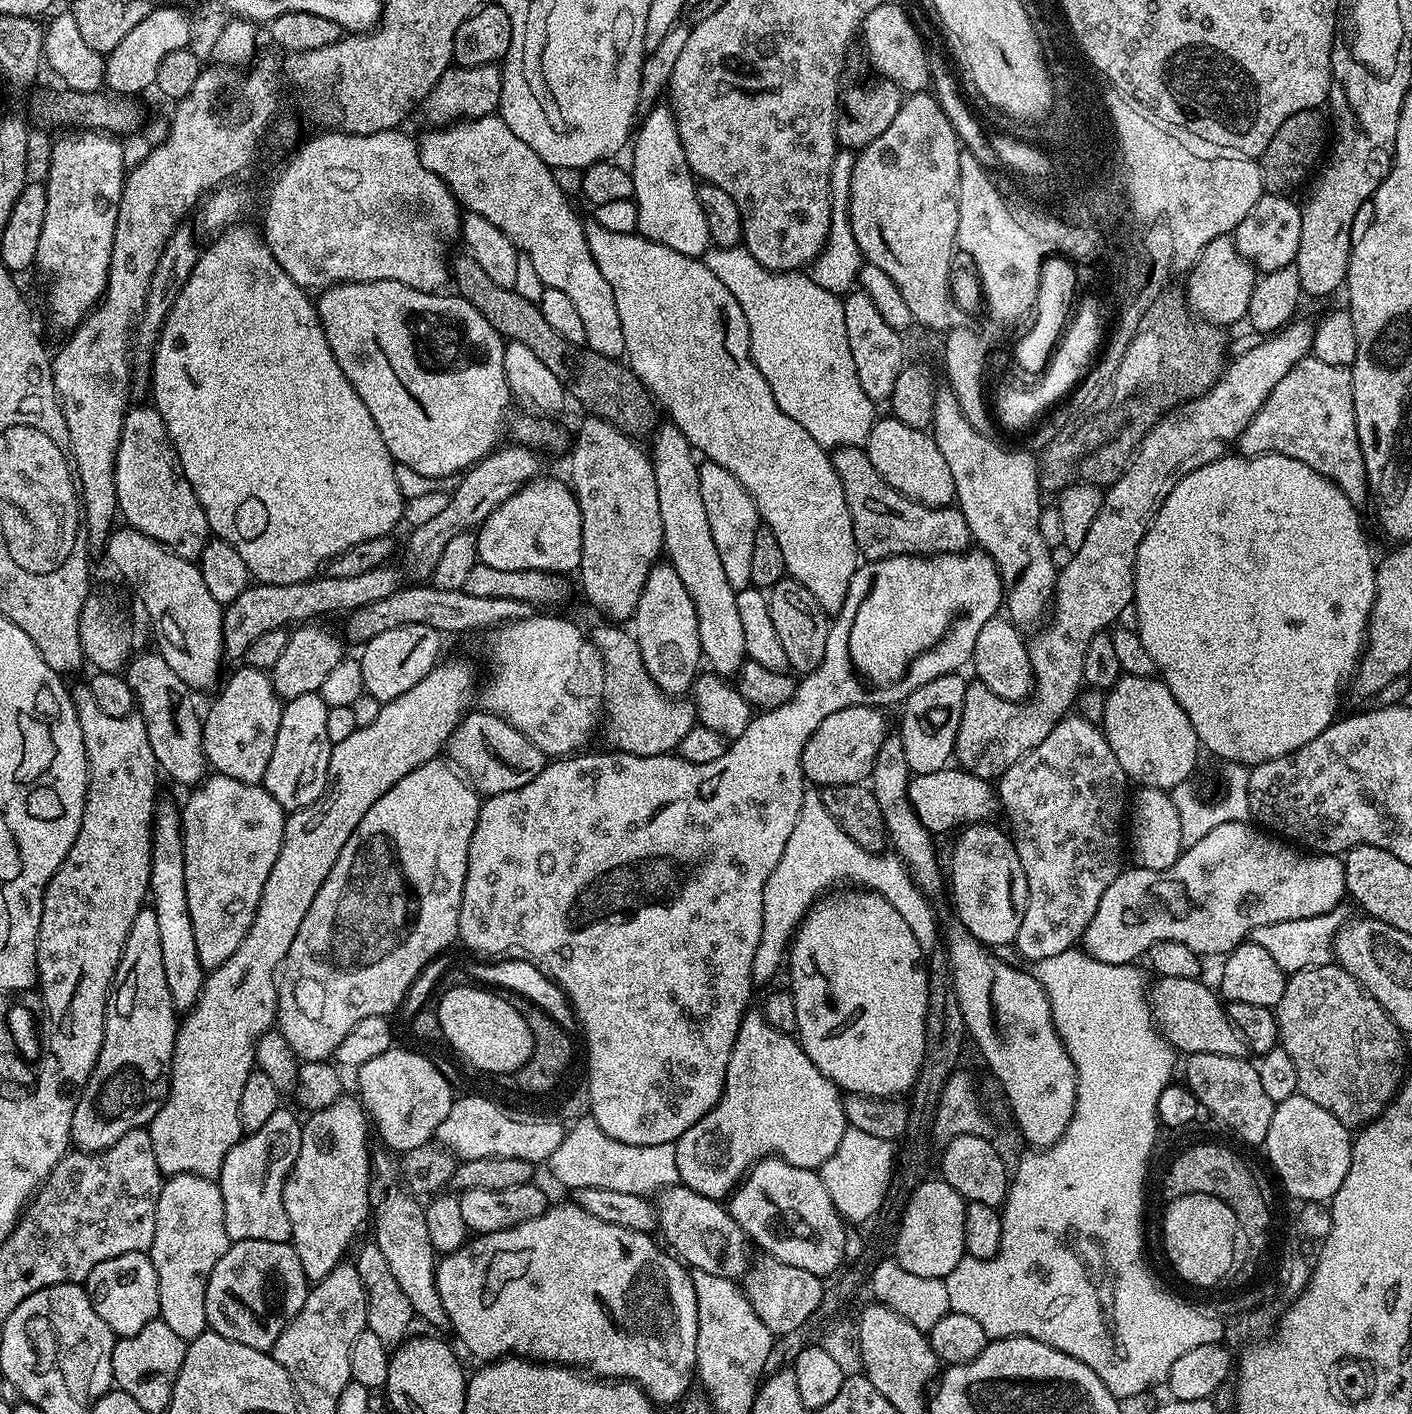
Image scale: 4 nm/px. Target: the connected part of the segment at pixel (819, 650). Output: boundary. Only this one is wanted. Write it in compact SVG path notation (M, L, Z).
M791 578L779 580L767 593L767 598L770 619L782 642L782 650L786 650L789 669L799 674L813 672L826 654L826 638L830 627L829 617L818 606L818 598L814 598L806 586Z

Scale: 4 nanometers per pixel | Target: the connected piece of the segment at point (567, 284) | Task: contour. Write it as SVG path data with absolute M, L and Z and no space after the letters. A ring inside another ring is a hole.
M496 114L484 116L482 119L459 121L451 126L436 126L428 131L432 132L426 133L418 140L422 166L442 178L468 212L494 222L498 230L502 230L516 243L521 253L529 255L545 288L562 290L573 300L586 330L584 344L587 347L598 354L623 357L622 318L618 318L618 302L614 302L614 290L610 290L610 282L602 278L602 270L598 270L590 254L590 246L584 233L585 221L580 221L575 210L567 204L568 200L553 169L530 146L522 142Z

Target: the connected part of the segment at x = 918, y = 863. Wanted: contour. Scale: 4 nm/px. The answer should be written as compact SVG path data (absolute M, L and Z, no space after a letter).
M889 735L884 745L878 750L878 758L872 767L870 787L877 799L878 806L884 815L887 828L887 839L908 867L908 873L914 878L914 882L925 892L929 898L936 898L940 891L946 888L946 872L940 869L940 860L936 857L936 844L933 833L918 818L916 809L912 807L912 801L908 798L908 785L914 773L906 762L906 750L902 750L899 735Z

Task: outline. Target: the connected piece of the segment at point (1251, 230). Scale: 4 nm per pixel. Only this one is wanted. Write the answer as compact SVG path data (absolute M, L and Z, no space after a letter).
M1287 195L1261 196L1235 230L1238 254L1261 273L1273 272L1296 259L1302 238L1302 214L1301 205L1292 200Z

